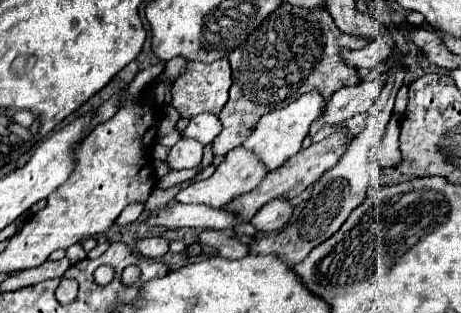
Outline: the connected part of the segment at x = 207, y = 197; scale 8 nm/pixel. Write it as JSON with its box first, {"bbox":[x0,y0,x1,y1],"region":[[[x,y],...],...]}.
{"bbox":[175,145,267,207],"region":[[[239,145],[225,155],[225,159],[217,165],[215,173],[209,179],[191,183],[189,187],[181,189],[175,199],[179,203],[205,203],[211,207],[225,207],[233,197],[255,189],[265,175],[267,175],[267,171],[265,171],[265,167],[261,167],[261,161],[257,159],[257,155],[253,155],[253,151],[245,151],[245,147]]]}

